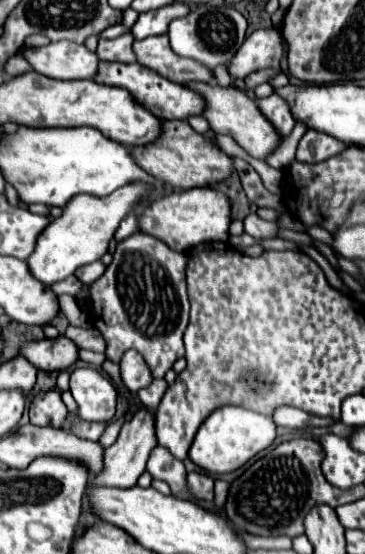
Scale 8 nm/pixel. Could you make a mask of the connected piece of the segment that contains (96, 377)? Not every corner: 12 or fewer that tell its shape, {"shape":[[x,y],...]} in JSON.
{"shape":[[76,368],[78,416],[110,422],[118,392],[96,368]]}

